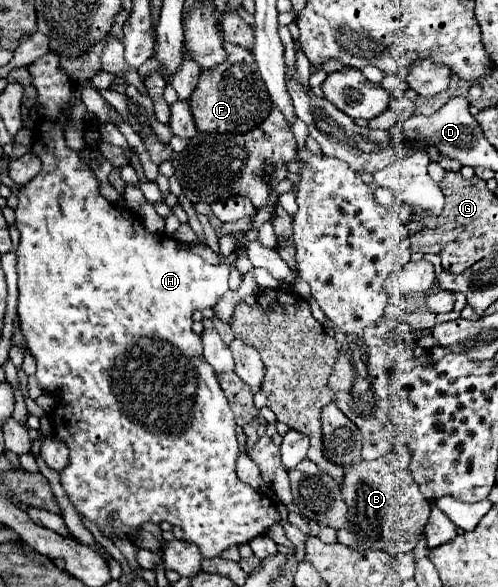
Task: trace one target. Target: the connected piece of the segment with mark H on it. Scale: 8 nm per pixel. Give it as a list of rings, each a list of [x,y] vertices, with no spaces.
[[[46,53],[34,63],[28,65],[28,71],[32,75],[32,85],[36,89],[38,105],[42,107],[42,123],[34,137],[32,151],[42,161],[40,173],[28,181],[20,193],[18,193],[18,207],[16,213],[16,227],[20,231],[20,247],[16,251],[16,271],[18,271],[18,315],[22,323],[22,331],[28,343],[30,353],[36,357],[38,369],[36,379],[40,381],[42,389],[56,397],[56,407],[52,411],[54,417],[54,431],[56,437],[62,439],[70,449],[70,465],[60,471],[60,481],[64,491],[68,493],[72,505],[80,515],[86,519],[92,519],[100,525],[106,537],[112,539],[112,535],[128,535],[130,529],[136,529],[148,521],[162,523],[168,521],[170,525],[178,525],[184,531],[183,540],[194,543],[202,553],[202,559],[218,557],[224,549],[234,545],[250,543],[254,537],[268,533],[272,525],[280,521],[280,511],[272,503],[270,497],[264,493],[252,489],[250,485],[242,483],[236,475],[236,457],[238,457],[238,441],[236,441],[236,425],[234,425],[234,413],[230,413],[230,405],[226,401],[226,395],[222,393],[218,379],[214,375],[214,369],[204,361],[202,355],[202,339],[192,331],[192,313],[196,309],[214,307],[218,299],[228,291],[228,275],[230,265],[210,265],[202,257],[198,257],[194,251],[188,251],[182,243],[178,243],[172,237],[166,237],[162,233],[148,233],[140,219],[134,217],[132,211],[114,207],[100,195],[100,181],[94,175],[94,171],[82,161],[82,151],[74,151],[66,145],[64,131],[68,125],[72,125],[72,103],[74,103],[74,83],[72,79],[62,71],[58,55]]]

